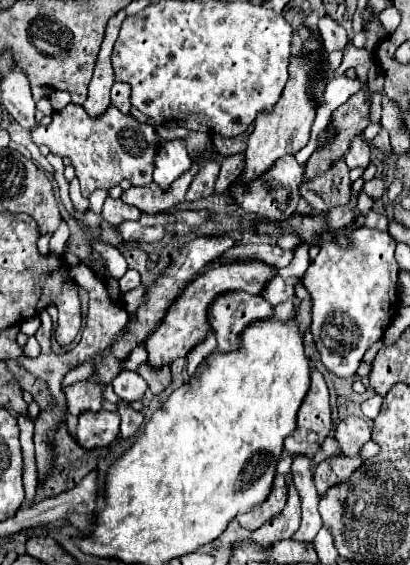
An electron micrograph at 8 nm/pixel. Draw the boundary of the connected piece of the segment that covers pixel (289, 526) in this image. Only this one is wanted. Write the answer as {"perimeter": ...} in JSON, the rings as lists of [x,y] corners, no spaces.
{"perimeter":[[[291,485],[289,499],[287,499],[283,513],[279,517],[275,517],[275,521],[269,521],[267,525],[255,529],[247,541],[261,547],[261,549],[269,549],[271,545],[275,545],[283,539],[291,539],[293,533],[299,529],[299,521],[301,521],[301,517],[299,517],[299,495],[295,493],[295,487]]]}

